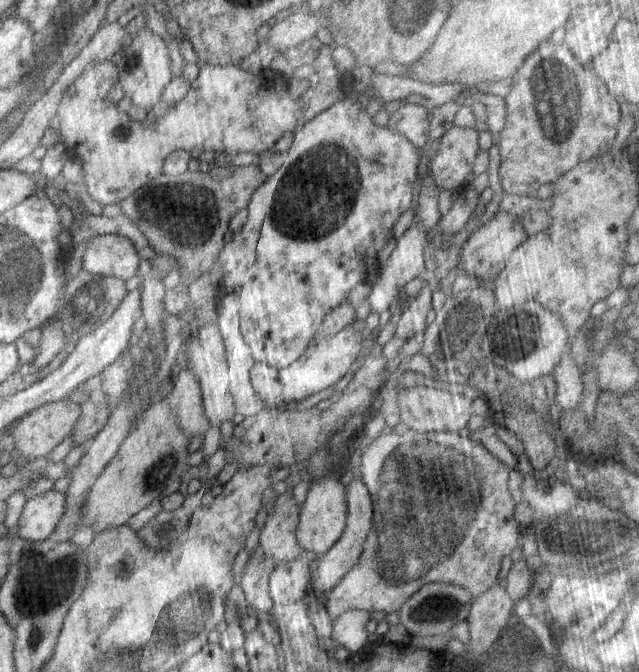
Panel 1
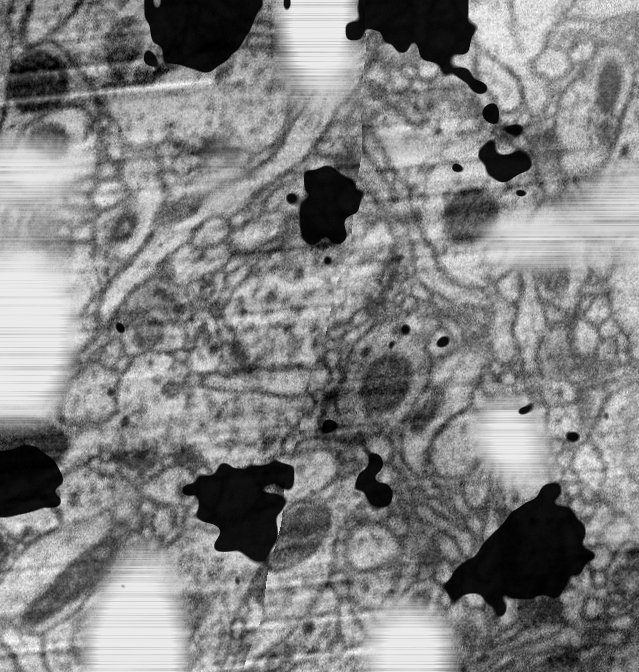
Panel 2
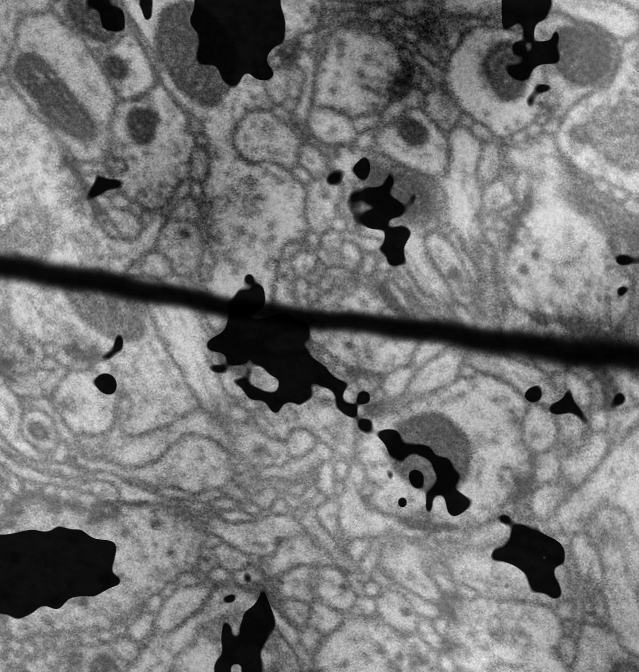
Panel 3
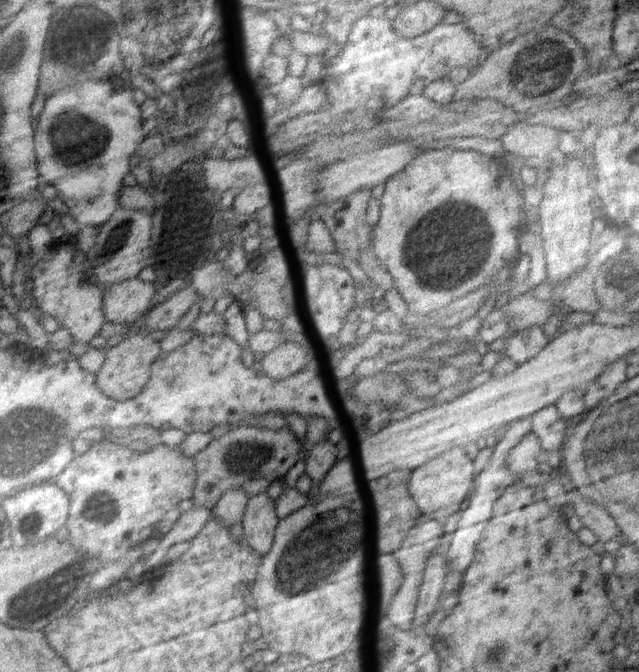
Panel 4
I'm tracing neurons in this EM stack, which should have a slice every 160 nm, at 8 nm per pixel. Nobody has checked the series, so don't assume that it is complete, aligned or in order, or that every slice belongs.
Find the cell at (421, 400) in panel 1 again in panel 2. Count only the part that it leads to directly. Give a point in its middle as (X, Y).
(464, 443)

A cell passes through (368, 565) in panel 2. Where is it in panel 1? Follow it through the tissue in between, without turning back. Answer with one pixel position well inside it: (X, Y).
(322, 517)

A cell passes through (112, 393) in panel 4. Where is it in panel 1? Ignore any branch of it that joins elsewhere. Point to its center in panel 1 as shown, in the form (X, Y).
(42, 430)

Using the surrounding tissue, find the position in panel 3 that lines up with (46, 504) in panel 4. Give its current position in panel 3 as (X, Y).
(129, 78)

